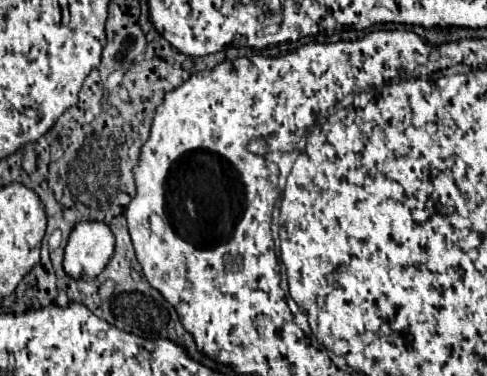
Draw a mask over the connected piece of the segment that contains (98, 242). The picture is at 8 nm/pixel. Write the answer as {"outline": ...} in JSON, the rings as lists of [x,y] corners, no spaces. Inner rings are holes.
{"outline":[[[81,222],[73,228],[65,246],[63,270],[73,280],[99,276],[113,256],[115,238],[103,222]]]}

